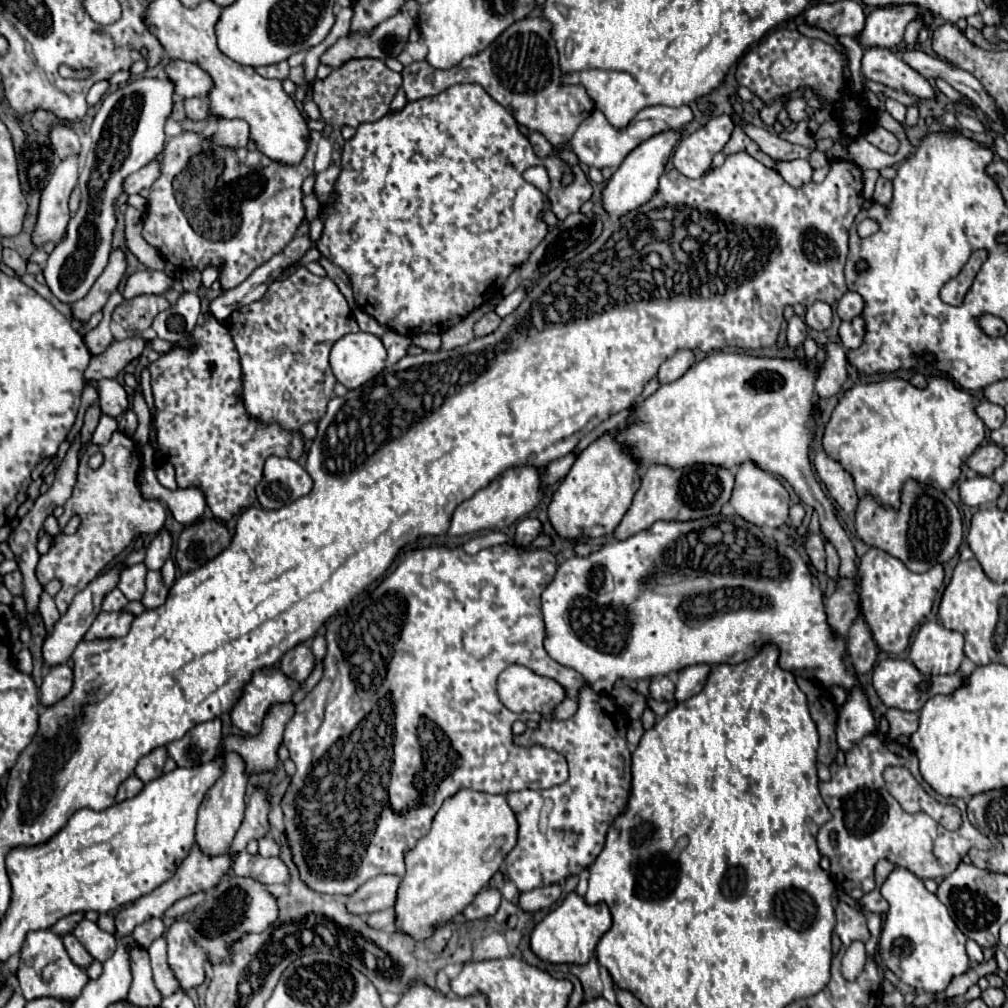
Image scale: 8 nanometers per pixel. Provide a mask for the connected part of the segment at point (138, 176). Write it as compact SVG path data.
M153 161L123 181L123 193L127 193L127 195L139 193L141 189L149 187L157 177L159 177L159 163Z

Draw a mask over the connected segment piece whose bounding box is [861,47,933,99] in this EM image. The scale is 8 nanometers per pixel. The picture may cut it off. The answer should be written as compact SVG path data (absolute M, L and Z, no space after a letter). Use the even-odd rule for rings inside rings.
M865 49L865 55L861 59L861 73L871 81L883 83L897 91L905 91L919 99L933 97L933 87L929 85L929 81L913 71L905 61L895 57L889 49Z

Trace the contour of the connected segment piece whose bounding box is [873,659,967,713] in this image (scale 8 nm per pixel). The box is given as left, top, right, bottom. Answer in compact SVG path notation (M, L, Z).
M885 659L875 667L875 673L873 673L873 685L881 701L887 707L897 707L911 713L917 713L925 705L925 701L935 695L949 695L957 691L959 687L965 685L965 681L967 681L967 675L963 675L961 671L955 671L951 675L923 675L919 673L919 669L915 669L911 661L903 661L903 659Z

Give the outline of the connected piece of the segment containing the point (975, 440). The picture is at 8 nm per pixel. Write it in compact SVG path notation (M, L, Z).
M929 375L927 387L923 389L899 377L869 385L859 383L849 389L835 407L831 421L825 427L823 449L853 475L859 497L871 493L883 505L899 507L899 489L907 479L917 479L943 491L959 479L963 461L985 439L985 425L975 413L975 405L979 405L979 399L945 375Z

